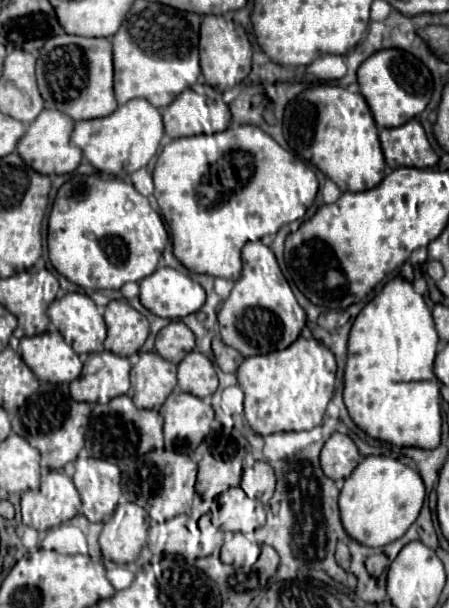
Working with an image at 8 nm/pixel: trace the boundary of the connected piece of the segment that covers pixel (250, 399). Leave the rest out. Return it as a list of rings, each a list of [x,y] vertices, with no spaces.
[[[298,337],[284,351],[246,357],[236,375],[244,391],[244,415],[256,433],[308,431],[322,423],[326,405],[332,399],[336,361],[324,343]]]

